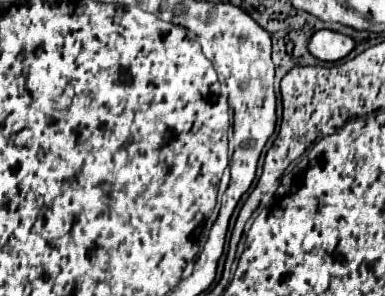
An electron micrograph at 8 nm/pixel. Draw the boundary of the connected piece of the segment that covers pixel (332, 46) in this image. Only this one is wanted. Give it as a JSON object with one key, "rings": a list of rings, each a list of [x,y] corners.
{"rings":[[[329,29],[315,31],[309,41],[309,51],[321,61],[339,61],[347,57],[355,47],[355,41],[349,35],[335,33]]]}

